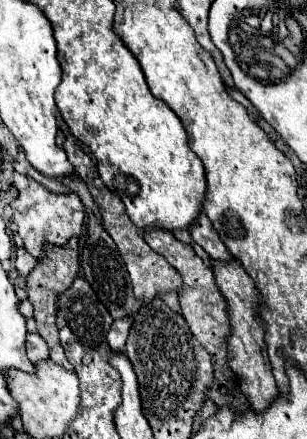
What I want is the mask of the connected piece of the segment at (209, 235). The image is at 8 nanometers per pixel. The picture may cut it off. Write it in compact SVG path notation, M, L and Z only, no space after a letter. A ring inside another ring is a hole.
M202 214L202 220L198 220L198 224L194 224L194 228L190 230L190 234L192 234L194 242L198 246L202 246L210 254L212 260L220 260L220 262L226 262L226 264L234 262L234 256L228 252L228 248L220 240L218 232L214 230L214 226L208 220L206 214Z

